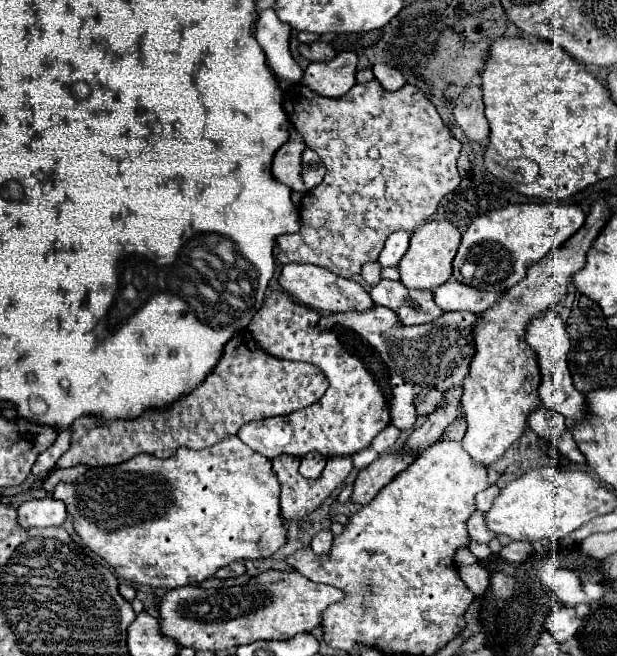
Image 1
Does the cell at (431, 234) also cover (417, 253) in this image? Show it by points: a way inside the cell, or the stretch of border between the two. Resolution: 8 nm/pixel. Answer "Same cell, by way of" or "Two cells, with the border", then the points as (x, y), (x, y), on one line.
Same cell, by way of (426, 243)

